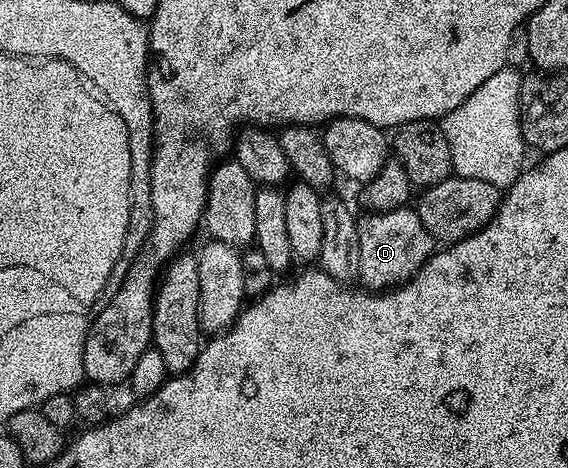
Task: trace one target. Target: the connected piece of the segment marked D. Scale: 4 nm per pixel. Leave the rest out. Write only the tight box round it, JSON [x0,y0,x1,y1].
[357,208,437,291]

